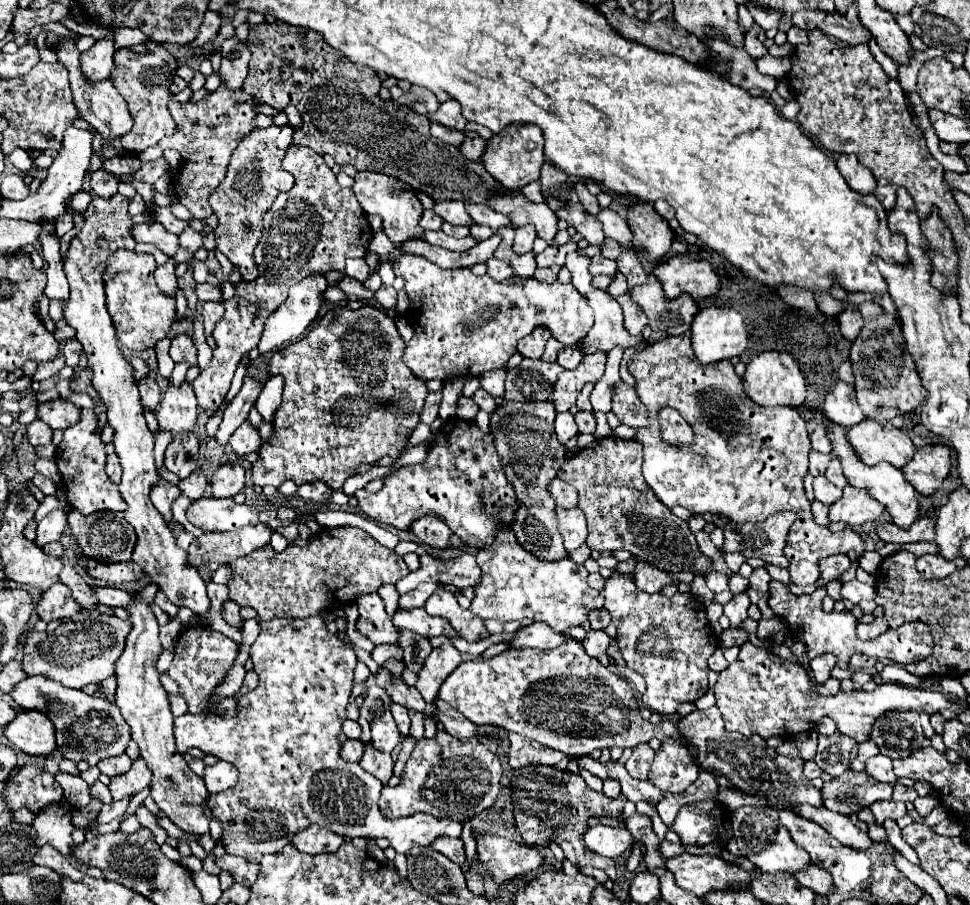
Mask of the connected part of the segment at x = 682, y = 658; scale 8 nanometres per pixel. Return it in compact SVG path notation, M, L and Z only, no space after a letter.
M612 572L604 586L604 608L610 612L612 624L618 628L616 642L628 668L636 670L646 680L646 692L642 694L642 704L658 714L674 714L682 702L696 702L708 690L708 658L718 648L718 638L708 628L708 618L702 602L692 594L674 594L666 598L660 593L648 594L636 586L632 574Z

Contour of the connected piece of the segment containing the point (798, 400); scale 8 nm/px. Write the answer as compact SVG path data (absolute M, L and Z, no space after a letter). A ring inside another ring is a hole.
M762 352L750 360L744 374L744 386L748 396L758 406L802 406L806 400L806 380L788 352Z

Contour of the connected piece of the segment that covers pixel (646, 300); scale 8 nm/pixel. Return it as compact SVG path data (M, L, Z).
M654 278L648 284L632 288L630 296L648 316L650 328L656 334L664 334L664 336L688 332L692 324L692 316L698 312L698 302L694 302L686 294L674 300L666 298L658 278Z

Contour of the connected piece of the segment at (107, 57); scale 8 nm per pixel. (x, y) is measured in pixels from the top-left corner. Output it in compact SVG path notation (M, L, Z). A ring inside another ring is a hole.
M108 38L98 40L90 50L86 50L80 56L82 72L86 74L86 78L90 78L90 80L104 80L104 78L108 78L110 72L112 72L114 54L116 54L114 40L108 40Z

